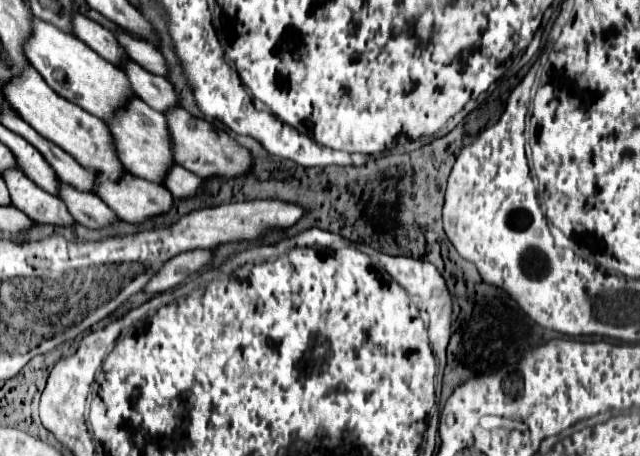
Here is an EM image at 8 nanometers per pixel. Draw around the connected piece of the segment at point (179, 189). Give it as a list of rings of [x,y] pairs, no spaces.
[[[169,165],[163,175],[163,187],[167,187],[175,197],[191,197],[201,185],[201,177],[183,169],[181,165]]]

